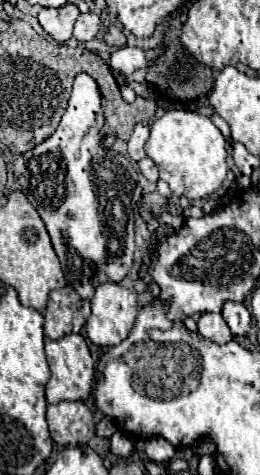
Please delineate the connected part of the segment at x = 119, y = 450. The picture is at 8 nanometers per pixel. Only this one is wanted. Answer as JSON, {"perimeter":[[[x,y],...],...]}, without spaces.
{"perimeter":[[[117,430],[113,436],[111,436],[111,452],[115,454],[115,456],[121,456],[121,458],[127,458],[129,454],[131,454],[131,450],[133,450],[133,440],[127,436],[127,434],[123,434],[121,430]]]}

